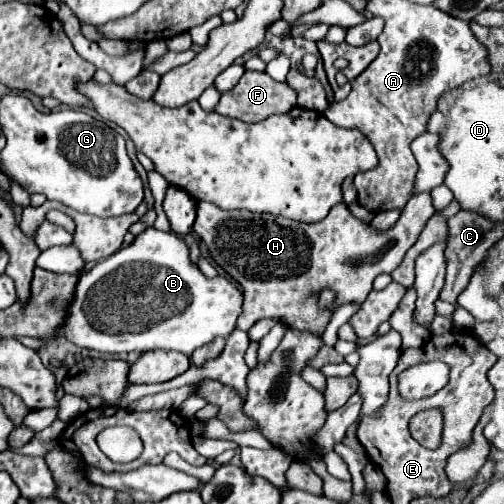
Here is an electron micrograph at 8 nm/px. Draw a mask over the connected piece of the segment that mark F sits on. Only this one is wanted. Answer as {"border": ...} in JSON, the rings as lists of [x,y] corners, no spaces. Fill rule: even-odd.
{"border":[[[245,70],[243,78],[239,80],[239,84],[221,96],[215,112],[221,116],[229,116],[229,118],[237,118],[241,122],[259,122],[271,114],[287,114],[293,106],[295,106],[297,94],[289,84],[281,84],[275,82],[269,74],[265,72],[253,72],[253,70]]]}

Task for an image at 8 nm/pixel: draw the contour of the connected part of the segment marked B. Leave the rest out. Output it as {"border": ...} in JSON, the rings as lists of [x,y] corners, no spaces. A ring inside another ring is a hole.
{"border":[[[147,228],[137,234],[135,240],[109,256],[105,262],[97,262],[89,270],[79,274],[73,302],[67,310],[65,322],[59,326],[57,336],[63,336],[77,348],[97,350],[105,354],[127,354],[127,352],[151,352],[151,350],[173,350],[191,356],[195,348],[211,342],[215,336],[227,338],[235,330],[237,316],[241,314],[243,294],[227,278],[205,278],[201,270],[189,260],[189,248],[183,240]]]}

